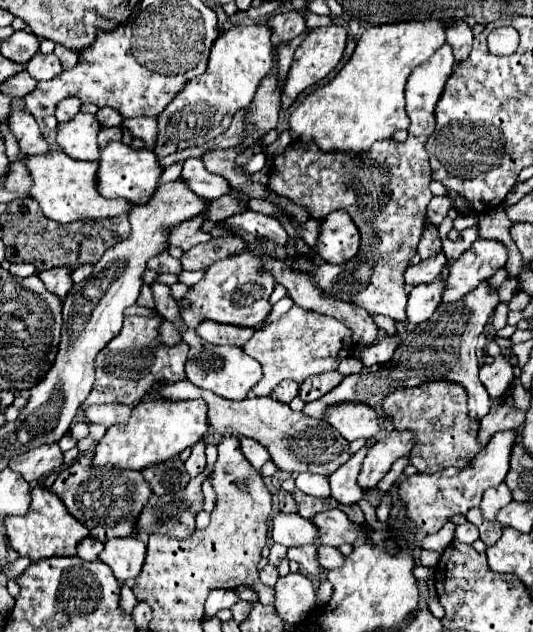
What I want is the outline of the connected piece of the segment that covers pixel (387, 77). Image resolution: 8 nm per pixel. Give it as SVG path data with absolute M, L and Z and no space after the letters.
M397 22L379 28L367 28L357 48L341 72L323 88L305 96L289 120L289 134L295 142L317 144L323 152L359 154L373 142L387 140L395 130L407 130L405 84L415 66L431 58L445 42L445 22Z

